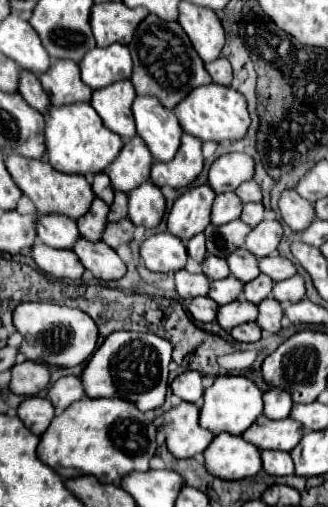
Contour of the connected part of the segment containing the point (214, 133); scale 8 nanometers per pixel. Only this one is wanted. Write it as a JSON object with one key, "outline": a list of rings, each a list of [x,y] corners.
{"outline":[[[204,85],[194,89],[180,105],[174,109],[184,133],[190,133],[202,141],[236,141],[242,139],[250,127],[250,115],[246,107],[246,99],[232,87],[222,85]]]}

